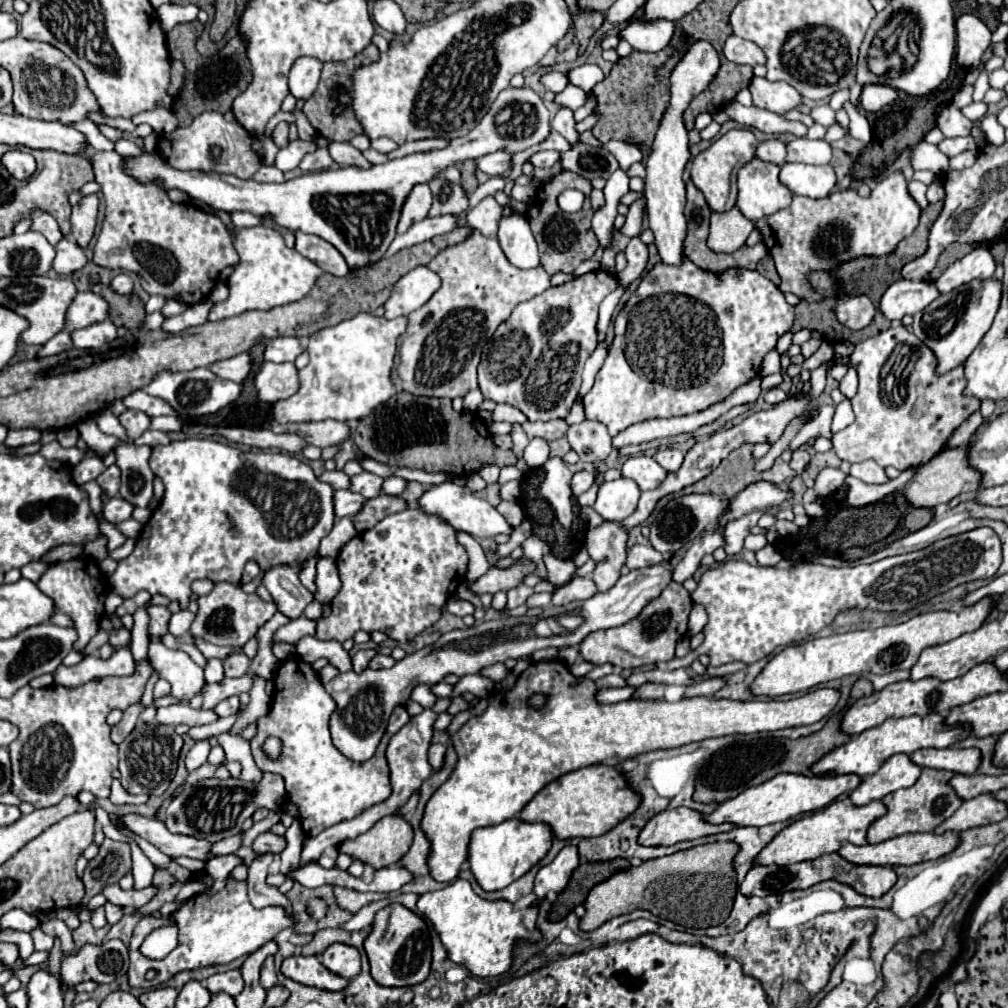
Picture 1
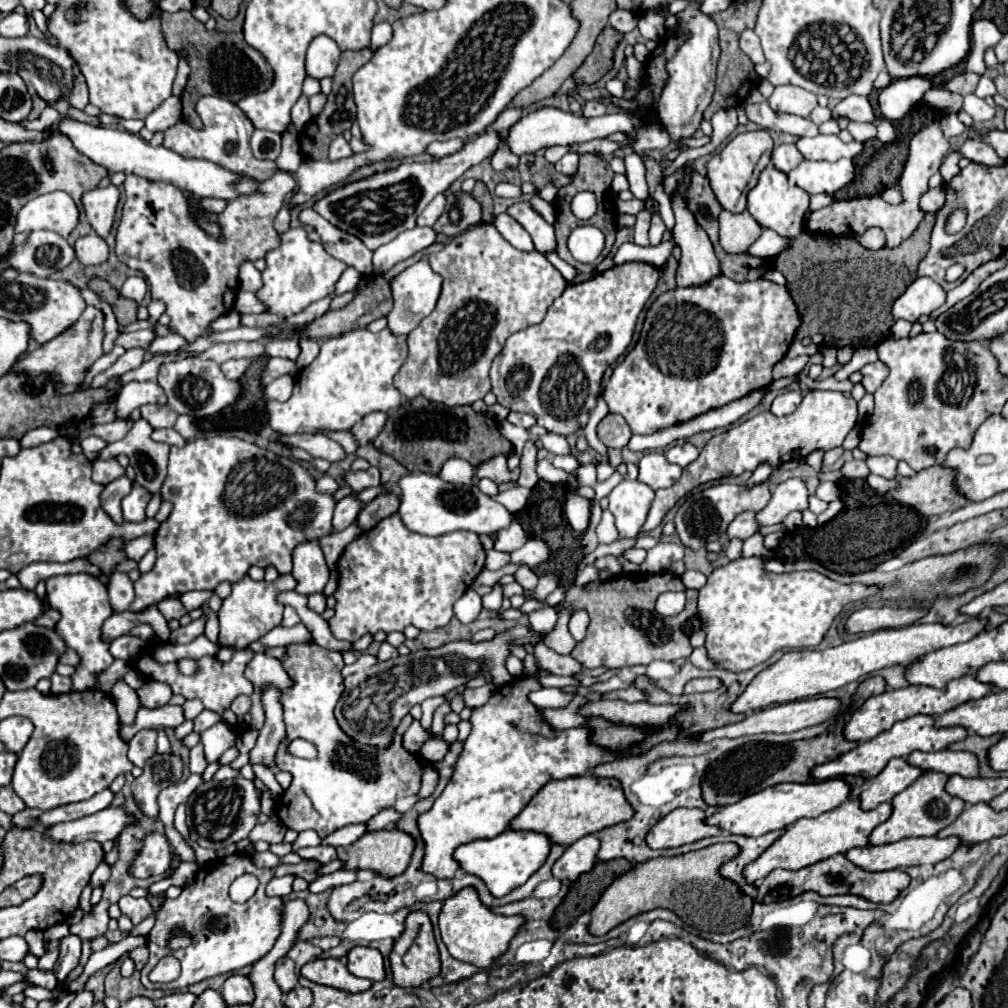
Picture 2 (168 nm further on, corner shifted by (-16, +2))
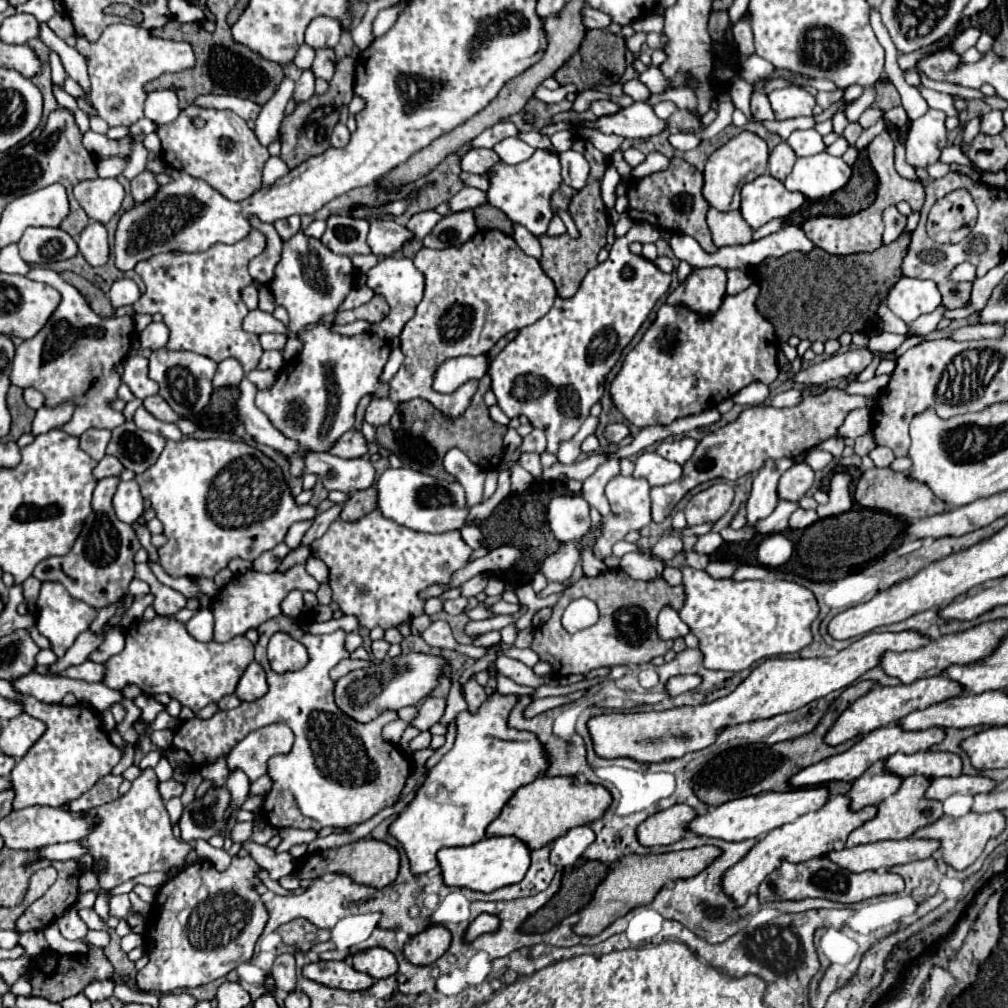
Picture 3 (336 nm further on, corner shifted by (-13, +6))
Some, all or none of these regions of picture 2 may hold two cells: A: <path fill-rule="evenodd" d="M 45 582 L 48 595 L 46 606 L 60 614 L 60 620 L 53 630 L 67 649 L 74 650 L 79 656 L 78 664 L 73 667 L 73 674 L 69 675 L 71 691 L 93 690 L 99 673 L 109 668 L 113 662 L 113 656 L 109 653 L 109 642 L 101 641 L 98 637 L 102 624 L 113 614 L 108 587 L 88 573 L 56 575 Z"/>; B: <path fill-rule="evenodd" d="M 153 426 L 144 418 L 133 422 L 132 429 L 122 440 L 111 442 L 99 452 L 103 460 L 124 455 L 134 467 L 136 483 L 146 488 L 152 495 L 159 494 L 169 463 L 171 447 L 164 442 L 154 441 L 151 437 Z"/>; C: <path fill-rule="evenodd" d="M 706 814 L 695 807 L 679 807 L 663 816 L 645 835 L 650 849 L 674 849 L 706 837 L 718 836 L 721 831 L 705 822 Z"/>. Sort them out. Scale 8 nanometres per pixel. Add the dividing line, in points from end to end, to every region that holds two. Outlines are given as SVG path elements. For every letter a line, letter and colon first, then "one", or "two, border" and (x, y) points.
A: one
B: one
C: one

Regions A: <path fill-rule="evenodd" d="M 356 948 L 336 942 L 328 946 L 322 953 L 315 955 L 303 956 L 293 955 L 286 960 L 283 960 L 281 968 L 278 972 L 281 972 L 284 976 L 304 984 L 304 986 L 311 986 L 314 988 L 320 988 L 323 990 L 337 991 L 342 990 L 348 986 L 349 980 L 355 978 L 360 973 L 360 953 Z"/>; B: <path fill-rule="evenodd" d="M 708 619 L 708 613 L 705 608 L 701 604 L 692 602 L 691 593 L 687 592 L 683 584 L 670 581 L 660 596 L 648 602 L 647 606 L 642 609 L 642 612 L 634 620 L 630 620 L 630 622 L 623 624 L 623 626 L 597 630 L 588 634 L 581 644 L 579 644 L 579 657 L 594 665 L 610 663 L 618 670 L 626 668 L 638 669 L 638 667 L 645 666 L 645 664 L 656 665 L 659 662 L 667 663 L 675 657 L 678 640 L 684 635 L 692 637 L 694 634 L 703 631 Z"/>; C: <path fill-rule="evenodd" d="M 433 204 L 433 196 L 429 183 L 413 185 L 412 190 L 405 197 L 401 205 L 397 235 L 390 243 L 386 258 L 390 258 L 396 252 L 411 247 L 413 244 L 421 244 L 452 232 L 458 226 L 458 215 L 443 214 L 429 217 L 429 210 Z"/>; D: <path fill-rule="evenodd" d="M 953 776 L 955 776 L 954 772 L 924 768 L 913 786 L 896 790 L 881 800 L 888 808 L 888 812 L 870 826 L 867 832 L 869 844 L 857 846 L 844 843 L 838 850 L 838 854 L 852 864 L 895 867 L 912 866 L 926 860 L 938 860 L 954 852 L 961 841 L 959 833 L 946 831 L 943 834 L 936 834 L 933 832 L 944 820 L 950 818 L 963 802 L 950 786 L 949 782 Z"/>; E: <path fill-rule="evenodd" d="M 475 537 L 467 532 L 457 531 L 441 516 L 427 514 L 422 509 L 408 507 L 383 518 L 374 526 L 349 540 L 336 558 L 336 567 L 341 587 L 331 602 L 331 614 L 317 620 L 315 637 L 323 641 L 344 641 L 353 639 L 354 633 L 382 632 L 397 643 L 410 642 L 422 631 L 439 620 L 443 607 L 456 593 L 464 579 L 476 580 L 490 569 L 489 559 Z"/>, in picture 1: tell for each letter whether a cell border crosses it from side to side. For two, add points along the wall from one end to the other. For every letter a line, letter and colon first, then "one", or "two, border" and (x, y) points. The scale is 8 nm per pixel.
A: two, border (318, 953), (318, 958), (331, 971), (341, 975), (348, 981)
B: two, border (694, 603), (689, 611), (687, 634)
C: two, border (428, 217), (416, 221), (403, 232), (397, 234)
D: two, border (932, 831), (901, 833), (878, 843), (869, 844)
E: two, border (457, 531), (455, 538), (468, 557), (465, 578)

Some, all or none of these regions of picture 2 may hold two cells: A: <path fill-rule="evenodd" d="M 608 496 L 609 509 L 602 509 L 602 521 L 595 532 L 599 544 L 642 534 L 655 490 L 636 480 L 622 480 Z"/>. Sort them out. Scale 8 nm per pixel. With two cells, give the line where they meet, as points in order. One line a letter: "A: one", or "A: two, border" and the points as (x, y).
A: two, border (609, 508), (614, 518), (616, 533), (620, 537)

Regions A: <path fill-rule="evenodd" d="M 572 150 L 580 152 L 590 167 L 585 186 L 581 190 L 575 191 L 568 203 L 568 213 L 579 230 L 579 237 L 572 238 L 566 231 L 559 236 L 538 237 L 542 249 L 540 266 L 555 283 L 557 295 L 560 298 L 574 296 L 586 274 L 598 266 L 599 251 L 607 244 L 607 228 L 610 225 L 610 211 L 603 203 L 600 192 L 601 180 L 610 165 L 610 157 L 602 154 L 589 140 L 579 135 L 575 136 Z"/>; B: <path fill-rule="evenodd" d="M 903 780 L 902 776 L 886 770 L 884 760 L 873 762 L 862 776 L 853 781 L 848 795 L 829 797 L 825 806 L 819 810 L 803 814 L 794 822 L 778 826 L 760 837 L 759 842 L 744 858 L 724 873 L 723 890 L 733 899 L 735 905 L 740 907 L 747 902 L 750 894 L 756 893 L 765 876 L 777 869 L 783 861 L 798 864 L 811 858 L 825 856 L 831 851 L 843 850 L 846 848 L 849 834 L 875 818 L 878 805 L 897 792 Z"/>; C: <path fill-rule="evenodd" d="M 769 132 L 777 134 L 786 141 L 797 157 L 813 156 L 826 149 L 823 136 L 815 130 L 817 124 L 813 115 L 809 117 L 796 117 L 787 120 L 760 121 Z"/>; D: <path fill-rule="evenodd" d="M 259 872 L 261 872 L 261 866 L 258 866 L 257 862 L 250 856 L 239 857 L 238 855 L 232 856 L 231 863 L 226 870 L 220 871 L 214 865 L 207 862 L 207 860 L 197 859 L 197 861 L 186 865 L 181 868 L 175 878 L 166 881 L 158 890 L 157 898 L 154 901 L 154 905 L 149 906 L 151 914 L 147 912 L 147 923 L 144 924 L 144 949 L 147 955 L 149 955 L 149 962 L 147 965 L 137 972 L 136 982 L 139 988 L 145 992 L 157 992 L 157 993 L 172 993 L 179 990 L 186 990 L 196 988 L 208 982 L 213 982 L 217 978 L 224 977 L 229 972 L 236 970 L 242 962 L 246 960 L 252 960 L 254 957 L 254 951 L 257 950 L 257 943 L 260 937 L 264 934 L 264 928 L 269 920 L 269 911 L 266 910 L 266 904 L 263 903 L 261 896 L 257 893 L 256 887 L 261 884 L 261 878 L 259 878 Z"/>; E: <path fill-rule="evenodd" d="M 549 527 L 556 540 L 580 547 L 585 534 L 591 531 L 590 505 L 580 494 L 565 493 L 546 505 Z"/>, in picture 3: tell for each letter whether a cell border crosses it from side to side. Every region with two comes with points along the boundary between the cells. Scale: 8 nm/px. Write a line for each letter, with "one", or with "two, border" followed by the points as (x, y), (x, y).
A: one
B: two, border (848, 795), (849, 806), (853, 810), (870, 804), (877, 806)
C: two, border (813, 128), (795, 129), (786, 140)
D: one
E: one

